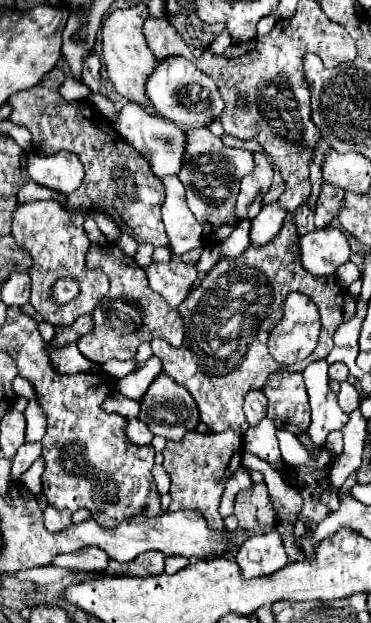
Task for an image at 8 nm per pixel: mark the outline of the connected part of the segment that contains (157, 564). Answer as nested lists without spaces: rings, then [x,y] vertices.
[[[147,551],[147,553],[141,553],[141,555],[135,557],[135,563],[139,567],[143,567],[149,575],[163,573],[163,561],[165,561],[165,555],[163,553],[153,553],[153,551]]]

